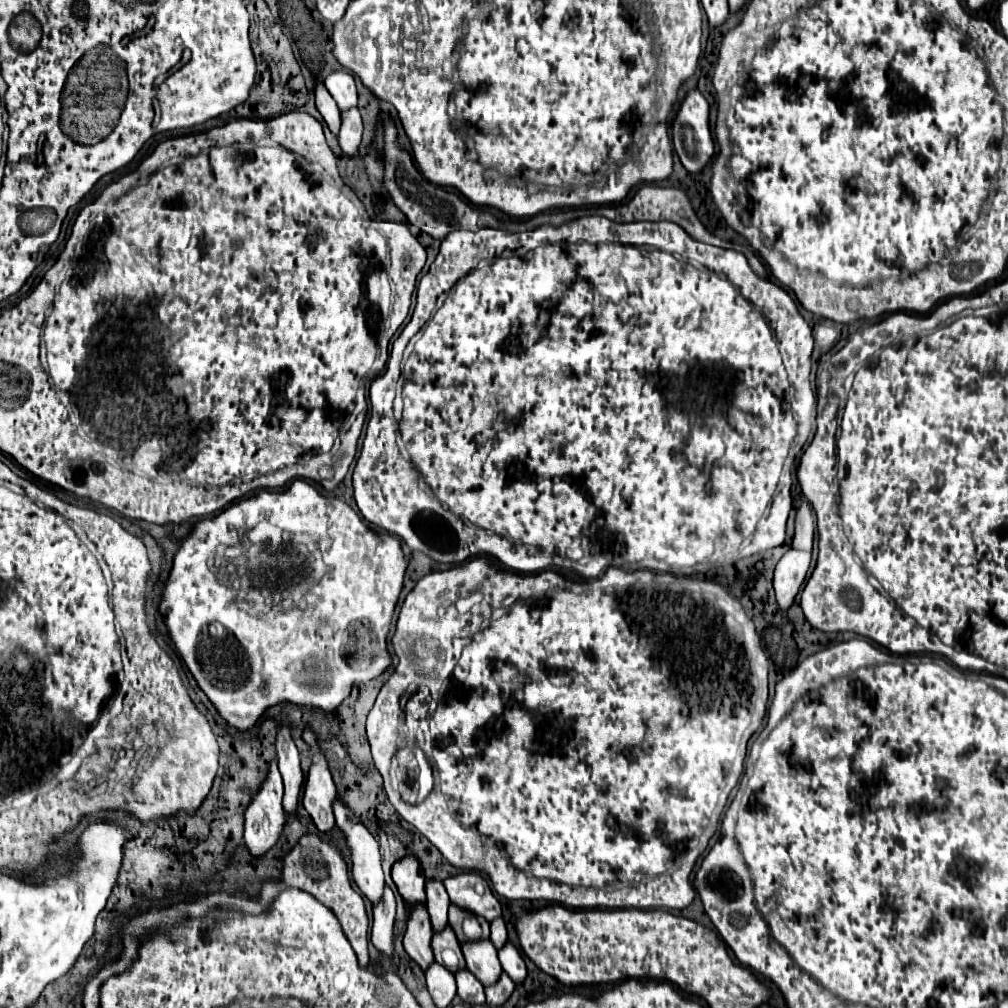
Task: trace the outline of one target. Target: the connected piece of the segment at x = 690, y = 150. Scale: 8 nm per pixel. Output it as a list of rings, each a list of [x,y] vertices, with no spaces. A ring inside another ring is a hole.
[[[697,87],[687,91],[671,119],[671,139],[675,153],[689,173],[699,173],[711,161],[715,145],[709,131],[709,103]]]

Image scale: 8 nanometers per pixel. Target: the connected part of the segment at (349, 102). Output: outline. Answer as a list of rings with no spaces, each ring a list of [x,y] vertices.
[[[333,71],[325,77],[325,87],[331,93],[331,97],[337,101],[339,109],[351,109],[357,107],[357,91],[355,91],[355,81],[351,73],[345,71]]]

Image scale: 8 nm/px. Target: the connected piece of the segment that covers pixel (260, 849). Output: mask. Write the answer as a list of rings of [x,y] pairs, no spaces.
[[[277,759],[271,761],[267,777],[245,809],[245,845],[251,855],[265,855],[279,839],[285,825],[285,811],[281,805],[283,781],[277,769]]]

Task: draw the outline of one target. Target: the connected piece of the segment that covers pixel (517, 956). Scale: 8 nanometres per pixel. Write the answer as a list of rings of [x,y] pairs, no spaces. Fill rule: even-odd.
[[[507,941],[501,949],[499,949],[499,961],[503,965],[503,971],[509,973],[509,977],[515,981],[515,983],[521,983],[527,975],[527,969],[525,969],[525,961],[523,961],[523,955],[521,951],[511,943]]]

